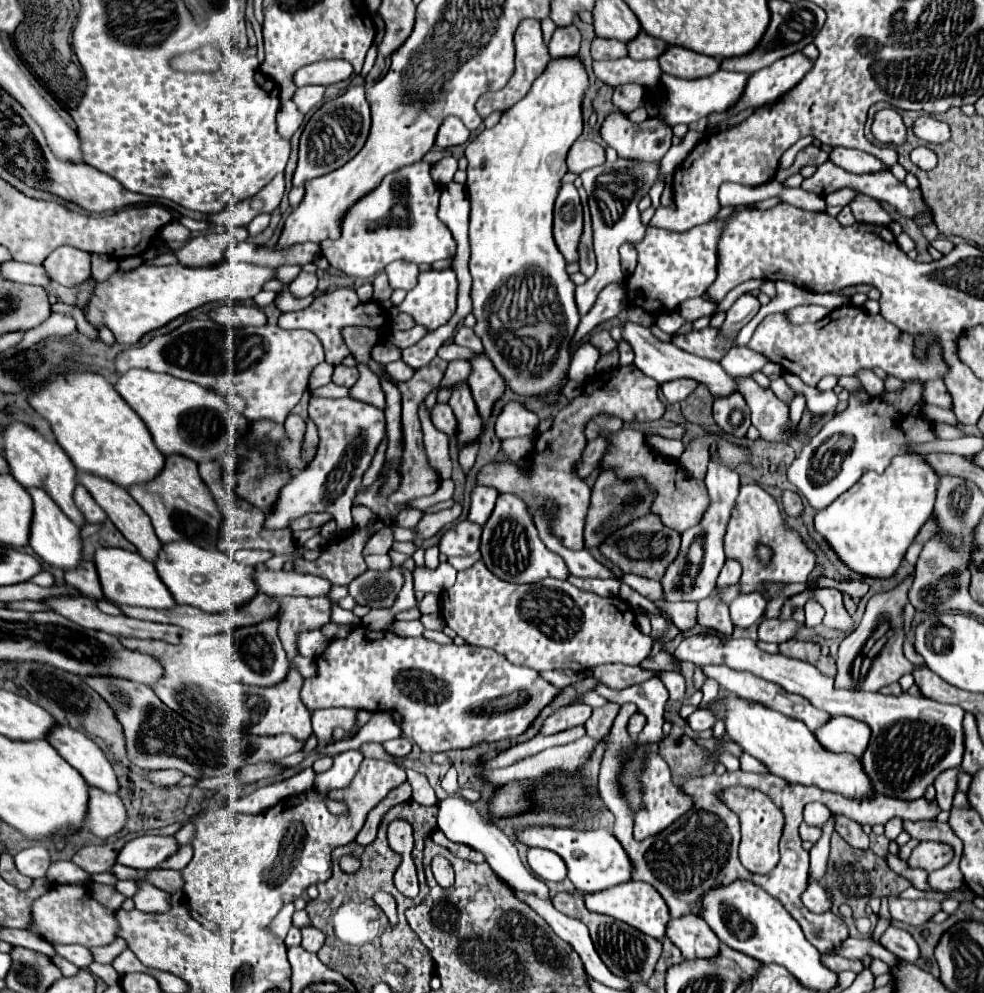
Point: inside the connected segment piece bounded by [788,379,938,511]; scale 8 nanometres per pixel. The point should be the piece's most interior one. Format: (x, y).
(867, 435)

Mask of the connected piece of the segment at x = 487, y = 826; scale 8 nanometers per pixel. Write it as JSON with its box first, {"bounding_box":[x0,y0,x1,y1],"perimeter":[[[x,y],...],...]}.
{"bounding_box":[438,795,550,901],"perimeter":[[[454,795],[454,797],[448,797],[444,801],[438,803],[440,811],[438,811],[438,827],[444,831],[444,835],[456,843],[464,843],[464,845],[470,845],[474,847],[476,851],[484,853],[486,855],[486,861],[490,863],[490,867],[516,891],[522,891],[522,893],[534,893],[536,897],[542,897],[544,901],[550,899],[550,893],[548,893],[548,885],[534,877],[534,873],[530,873],[524,863],[520,861],[518,857],[518,851],[516,847],[510,843],[510,839],[492,823],[488,823],[480,811],[476,807],[472,807],[466,799],[462,799],[460,795]]]}

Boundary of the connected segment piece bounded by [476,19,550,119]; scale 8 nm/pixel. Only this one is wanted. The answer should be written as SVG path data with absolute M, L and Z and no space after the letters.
M526 19L526 21L520 21L518 29L516 29L516 35L514 35L514 45L516 45L516 71L512 75L512 79L508 81L508 85L502 89L502 91L496 91L496 93L486 93L478 99L476 103L476 111L482 119L486 119L488 115L492 115L494 111L500 111L504 113L506 109L510 109L514 103L518 103L532 87L532 83L536 81L536 77L546 69L548 61L550 61L550 53L548 53L548 45L544 43L544 37L542 37L542 29L540 29L540 23L534 21L534 19Z

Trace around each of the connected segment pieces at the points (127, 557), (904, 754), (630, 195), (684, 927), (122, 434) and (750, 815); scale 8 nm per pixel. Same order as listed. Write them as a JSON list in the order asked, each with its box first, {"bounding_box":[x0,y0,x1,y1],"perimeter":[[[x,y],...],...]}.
[{"bounding_box":[94,549,176,609],"perimeter":[[[98,549],[94,557],[104,597],[118,605],[130,607],[152,607],[152,609],[172,609],[176,605],[172,593],[162,583],[156,573],[156,567],[146,561],[140,553],[132,553],[126,549]]]},{"bounding_box":[676,633,964,799],"perimeter":[[[698,633],[690,635],[680,641],[676,647],[676,659],[678,661],[692,661],[694,665],[730,665],[730,669],[748,671],[756,677],[762,677],[766,681],[778,683],[788,693],[796,693],[806,697],[814,707],[828,711],[830,715],[848,715],[852,719],[860,719],[870,725],[872,739],[866,749],[866,755],[862,755],[862,765],[866,775],[870,777],[876,793],[890,795],[898,799],[918,799],[924,795],[926,787],[934,781],[938,773],[950,767],[960,767],[962,755],[964,755],[964,729],[962,729],[962,707],[958,705],[944,705],[932,699],[924,697],[912,697],[908,693],[902,693],[898,697],[894,695],[882,695],[882,693],[862,693],[862,691],[848,691],[848,689],[834,689],[834,679],[822,675],[816,667],[812,667],[806,661],[790,659],[784,655],[772,655],[760,651],[752,639],[722,639],[720,633]]]},{"bounding_box":[576,159,658,315],"perimeter":[[[618,159],[616,163],[604,163],[600,167],[588,169],[580,175],[582,185],[588,193],[588,205],[592,215],[592,231],[594,231],[594,253],[598,261],[598,269],[594,277],[590,277],[584,285],[576,287],[576,305],[580,315],[586,315],[596,301],[596,295],[608,283],[622,283],[622,269],[618,247],[626,241],[640,241],[644,237],[646,225],[640,219],[640,211],[636,203],[648,193],[650,185],[658,175],[658,163],[638,163]]]},{"bounding_box":[666,915,720,961],"perimeter":[[[686,915],[680,919],[670,919],[666,935],[688,961],[718,957],[720,941],[714,937],[714,931],[706,925],[706,921],[702,921],[702,917]]]},{"bounding_box":[30,373,166,489],"perimeter":[[[70,373],[68,377],[56,377],[50,381],[44,389],[34,393],[30,397],[30,405],[50,423],[60,447],[68,453],[72,463],[78,471],[90,473],[102,479],[108,479],[124,489],[134,487],[136,483],[150,483],[154,477],[158,477],[158,471],[164,469],[166,457],[154,449],[154,443],[150,441],[150,431],[146,425],[142,425],[142,419],[122,401],[118,391],[96,373]]]},{"bounding_box":[720,787,784,873],"perimeter":[[[732,787],[732,789],[722,791],[720,797],[740,817],[740,827],[742,827],[740,861],[742,861],[742,865],[752,873],[770,873],[780,859],[778,841],[782,835],[782,825],[784,825],[782,811],[772,803],[772,799],[768,795],[764,795],[756,789]]]}]

